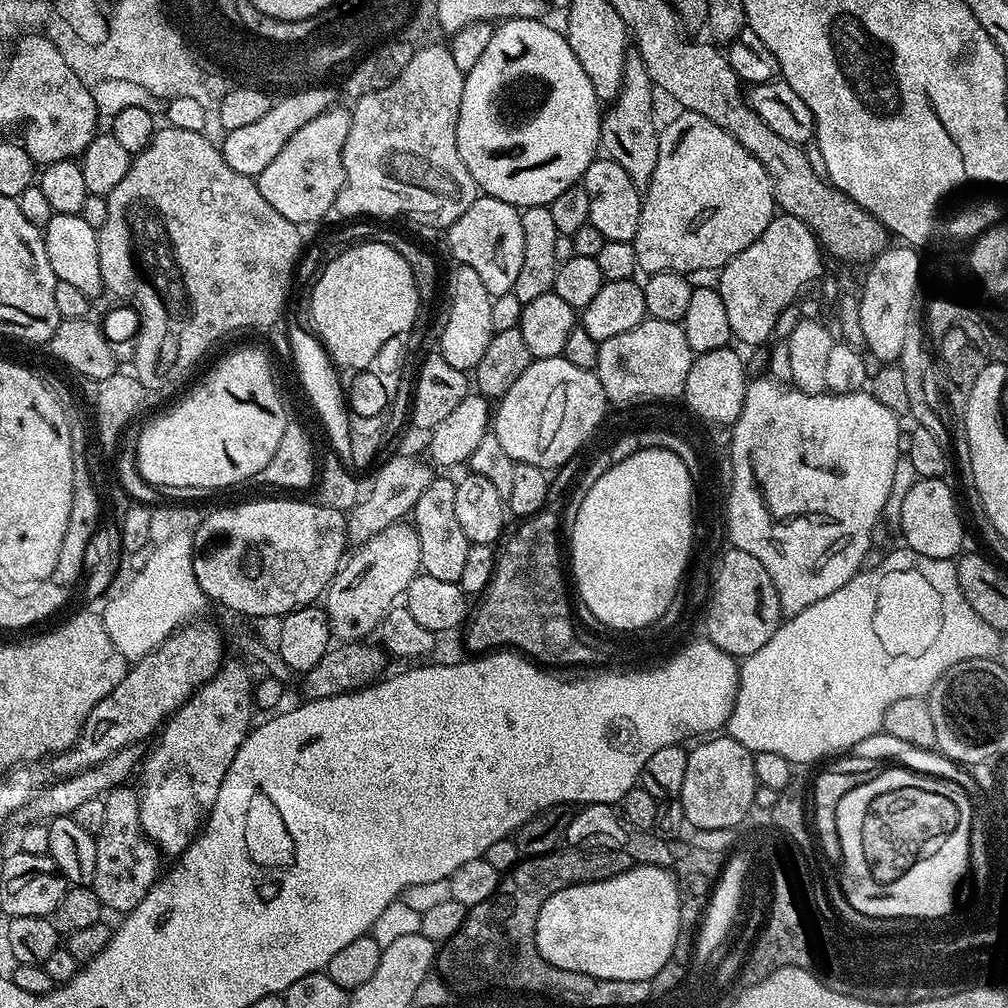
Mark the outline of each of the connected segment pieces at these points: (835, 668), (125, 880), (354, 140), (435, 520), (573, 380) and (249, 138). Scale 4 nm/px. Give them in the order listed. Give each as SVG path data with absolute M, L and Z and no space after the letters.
M900 546L897 552L892 552L885 558L881 564L876 564L872 569L861 570L856 573L854 578L850 578L850 582L846 582L846 586L842 586L842 590L834 590L834 594L826 594L826 598L822 598L818 602L814 602L814 606L806 606L806 610L802 610L797 616L787 617L781 623L780 629L774 634L774 638L770 638L770 642L766 642L766 646L762 646L762 650L754 650L754 654L743 657L742 663L739 665L740 670L740 685L736 691L736 701L732 707L732 713L726 725L727 735L732 739L737 740L742 746L746 746L748 751L755 754L757 752L769 752L770 754L782 754L782 758L789 760L793 766L800 766L800 764L812 764L815 760L820 760L823 756L832 756L835 752L847 753L849 750L856 747L858 742L862 742L866 738L870 738L874 733L881 731L884 726L884 715L886 710L898 698L906 698L907 696L922 696L927 697L931 688L946 670L950 670L955 663L966 662L968 659L993 659L999 653L1000 641L1002 639L1001 633L996 631L994 626L990 626L990 622L982 622L982 618L978 618L978 614L974 614L974 606L970 606L970 602L966 602L966 594L962 594L962 590L958 586L958 574L956 573L956 566L952 560L939 560L938 558L926 558L926 554L918 554L912 548L907 546Z
M132 786L113 788L103 797L106 818L96 838L98 862L94 862L94 882L90 886L98 894L101 905L112 912L127 914L146 898L161 875L162 853L151 840L147 839L140 825L140 798Z
M447 43L428 44L425 48L417 47L411 53L406 66L384 89L366 93L351 105L352 125L350 134L346 134L346 146L342 146L342 166L344 167L344 185L336 199L335 211L344 216L360 216L356 218L368 218L364 216L400 216L403 212L428 212L432 220L437 220L441 226L454 223L476 200L478 189L470 170L466 170L466 162L462 162L462 154L458 154L458 138L456 137L456 123L458 122L458 110L462 106L462 90L464 89L465 73L458 70L454 62L454 54Z
M437 475L422 490L422 498L412 507L410 523L418 534L418 550L420 551L420 567L423 572L430 574L430 578L438 578L445 582L459 584L462 569L466 563L466 550L469 542L466 534L462 534L462 526L454 511L454 494L456 480Z
M563 356L533 360L529 368L522 370L522 378L518 378L518 382L514 382L514 386L510 386L495 405L494 435L498 442L502 442L502 450L506 450L517 464L533 464L545 470L555 470L585 447L584 443L603 422L604 411L609 411L609 408L602 382L593 369L574 366L574 362L566 362Z
M315 86L292 90L281 95L272 108L266 110L266 114L262 114L262 118L257 118L247 126L226 133L223 137L224 144L222 143L226 166L230 166L230 170L238 170L238 174L243 176L253 178L260 176L262 170L266 170L266 166L274 162L278 150L282 150L282 146L286 146L286 142L290 142L290 138L294 138L294 134L302 130L302 126L306 126L310 118L318 118L318 114L333 107L332 94L334 95L334 92L331 87Z

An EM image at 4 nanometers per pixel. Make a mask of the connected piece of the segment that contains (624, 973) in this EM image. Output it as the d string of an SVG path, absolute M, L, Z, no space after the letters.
M640 862L605 880L572 884L569 888L550 894L536 919L535 955L541 956L550 966L590 974L594 978L649 981L655 978L674 952L682 897L679 884L669 877L666 868L659 863L650 863Z

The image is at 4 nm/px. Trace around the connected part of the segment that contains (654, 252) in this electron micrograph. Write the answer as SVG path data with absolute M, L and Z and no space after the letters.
M683 110L677 111L677 113L677 116L665 128L663 125L659 129L658 162L654 166L654 174L650 178L648 187L642 192L638 234L630 241L636 251L636 267L644 274L654 272L693 274L692 272L704 272L707 268L719 270L725 264L729 264L735 256L742 254L742 250L746 250L746 246L750 246L750 242L754 242L760 237L762 230L766 230L766 226L777 211L776 199L772 196L772 183L762 166L762 162L758 162L758 158L754 154L750 154L750 150L746 150L746 146L742 146L742 142L738 142L730 134L726 134L726 130L722 130L722 126L714 126L714 122L710 122L710 118L706 118L702 114Z

